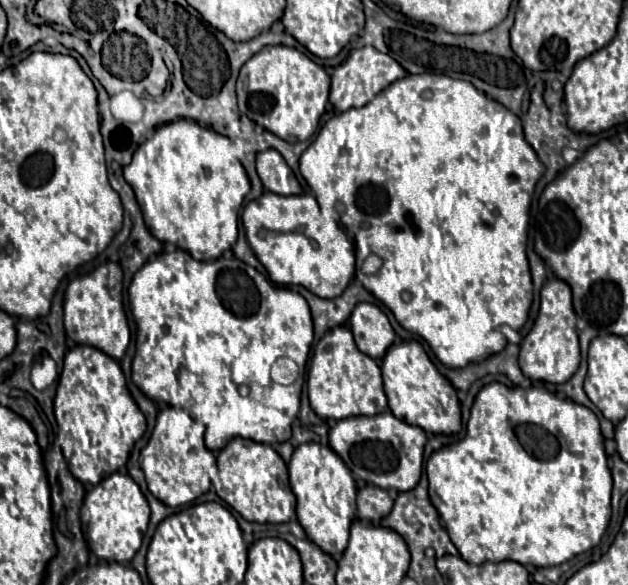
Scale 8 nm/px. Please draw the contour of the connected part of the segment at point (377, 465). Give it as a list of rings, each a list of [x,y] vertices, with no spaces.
[[[391,411],[373,415],[373,417],[351,417],[337,421],[329,431],[331,449],[345,461],[349,471],[363,479],[369,485],[381,489],[395,489],[399,493],[411,491],[421,479],[423,471],[423,449],[425,449],[425,431],[405,421],[399,421]]]

